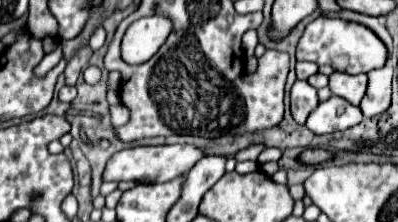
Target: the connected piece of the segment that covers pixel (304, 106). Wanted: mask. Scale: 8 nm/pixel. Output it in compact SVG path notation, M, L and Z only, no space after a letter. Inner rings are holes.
M297 80L291 90L291 114L297 124L305 124L307 116L317 108L317 90L303 80Z

